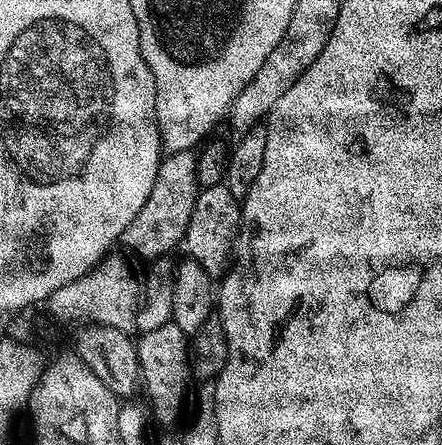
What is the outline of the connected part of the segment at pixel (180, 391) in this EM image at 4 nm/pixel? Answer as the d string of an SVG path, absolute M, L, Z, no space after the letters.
M169 321L161 324L161 328L153 328L153 332L139 334L135 343L137 360L140 362L140 376L145 383L145 392L147 388L147 398L151 401L149 405L150 413L159 422L164 422L164 427L171 428L179 418L179 413L183 410L183 401L187 398L187 381L192 381L191 360L189 357L189 336L177 328L175 322Z

